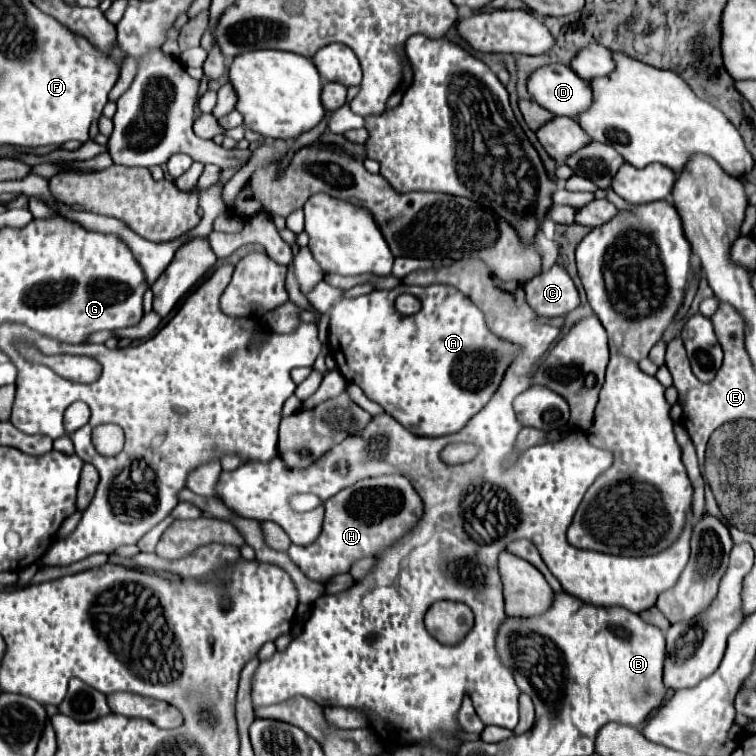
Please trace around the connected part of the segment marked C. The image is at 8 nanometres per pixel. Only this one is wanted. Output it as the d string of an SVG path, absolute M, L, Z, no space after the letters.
M558 264L526 282L524 292L528 306L540 316L566 316L580 306L580 296L572 278Z

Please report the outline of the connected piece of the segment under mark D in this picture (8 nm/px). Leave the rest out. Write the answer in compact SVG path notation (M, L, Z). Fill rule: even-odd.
M560 64L536 70L528 80L528 90L540 106L566 118L578 118L594 102L590 82L582 80L572 68Z

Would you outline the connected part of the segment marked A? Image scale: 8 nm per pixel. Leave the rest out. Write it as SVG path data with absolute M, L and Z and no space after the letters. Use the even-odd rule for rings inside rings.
M320 282L320 286L308 294L308 300L318 312L330 314L328 348L342 376L348 382L356 382L370 400L386 410L386 414L390 414L406 430L418 436L446 436L460 432L470 422L470 418L488 404L492 394L498 390L506 370L522 350L520 346L496 336L488 328L480 308L460 290L446 284L398 284L390 292L374 290L358 298L346 298L346 292L342 288ZM402 292L414 294L422 302L420 312L402 316L394 308L394 300Z

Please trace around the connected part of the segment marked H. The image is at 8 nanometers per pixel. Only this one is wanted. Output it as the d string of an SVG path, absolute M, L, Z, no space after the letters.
M386 474L376 478L364 478L336 496L332 496L326 504L324 528L314 544L288 548L290 560L314 582L326 584L336 574L350 572L350 566L366 556L378 556L406 534L410 534L416 524L422 520L424 504L410 484L410 480L402 474Z

